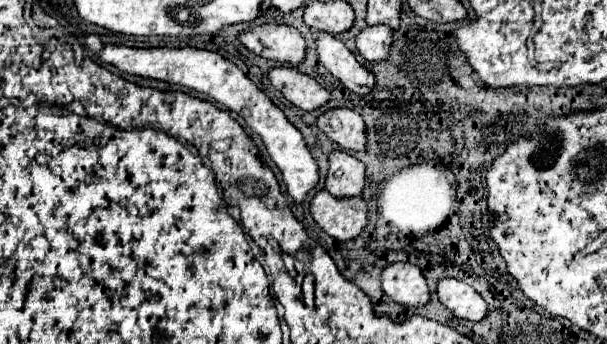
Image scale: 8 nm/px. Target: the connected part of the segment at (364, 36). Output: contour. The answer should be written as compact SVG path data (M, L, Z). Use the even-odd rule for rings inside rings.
M385 24L365 26L365 28L355 36L355 44L357 44L359 54L361 54L365 60L369 60L369 62L385 60L391 42L393 42L391 28L385 26Z

